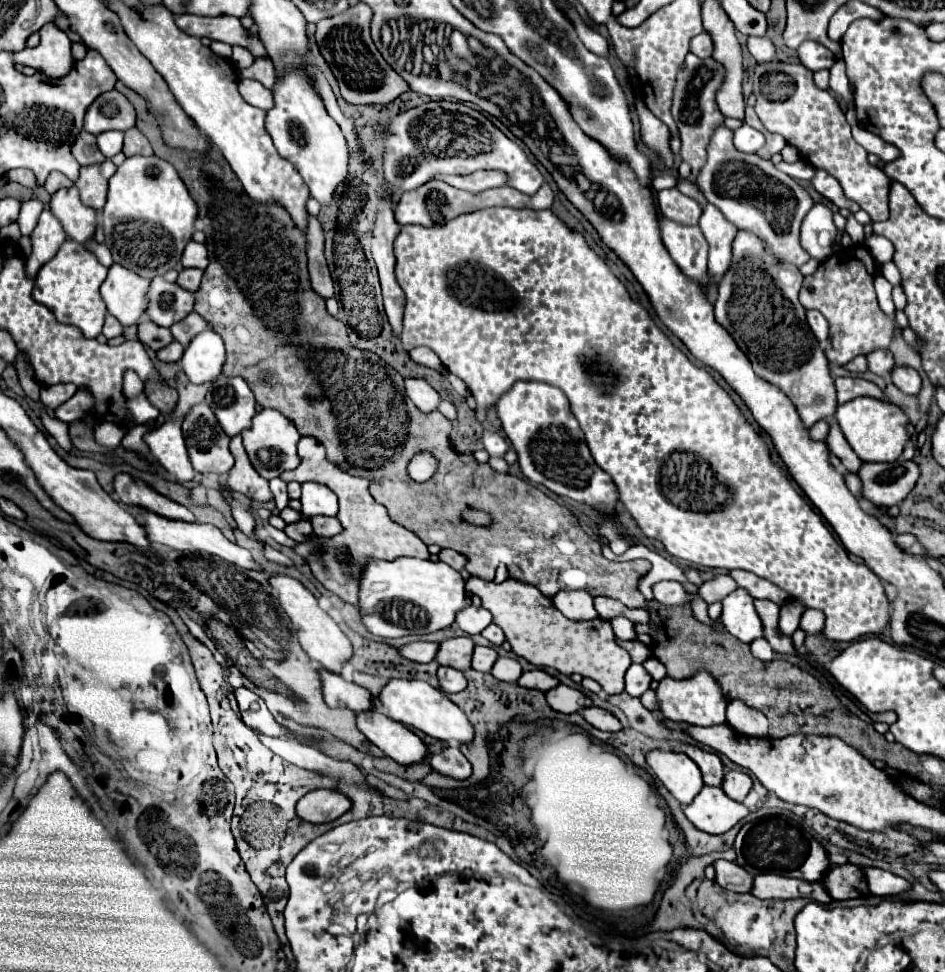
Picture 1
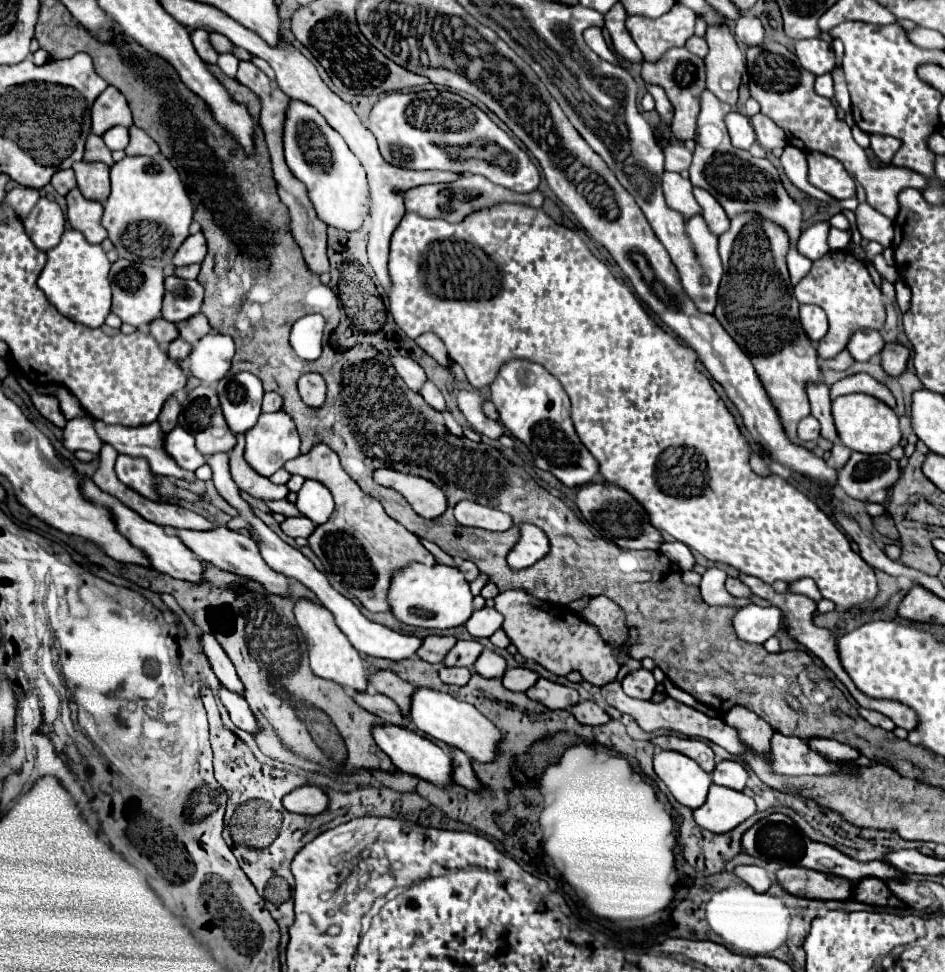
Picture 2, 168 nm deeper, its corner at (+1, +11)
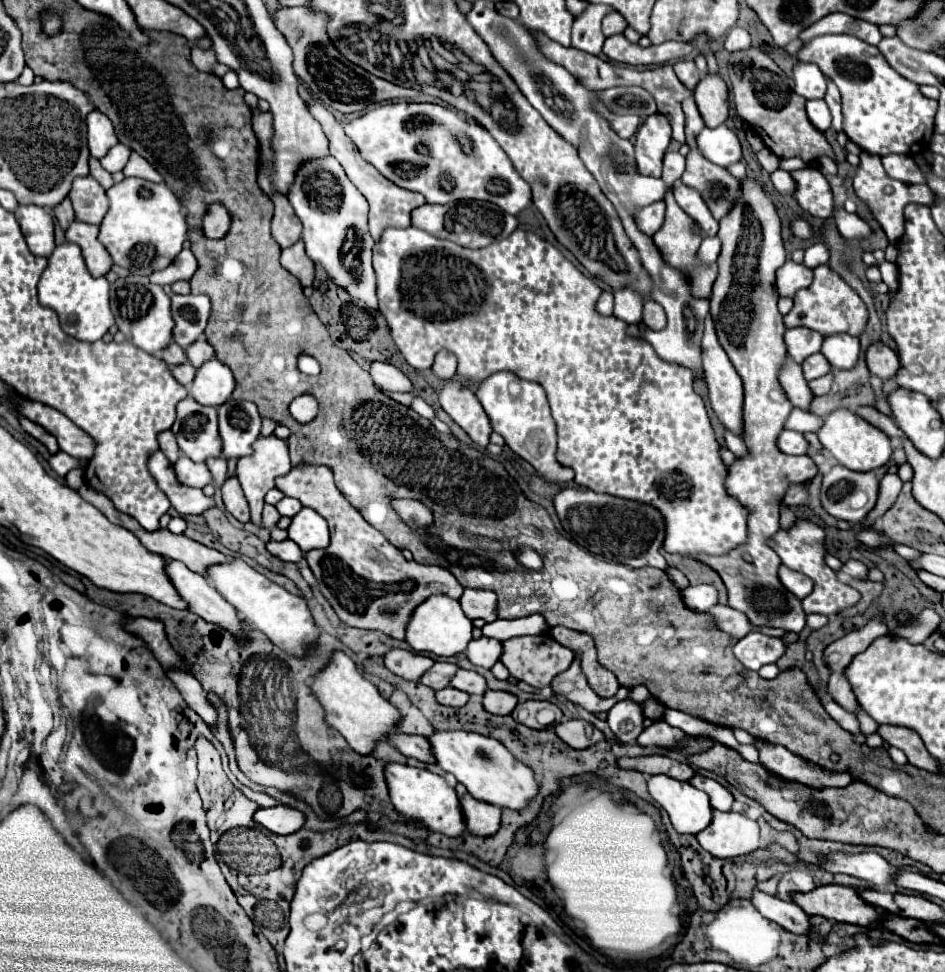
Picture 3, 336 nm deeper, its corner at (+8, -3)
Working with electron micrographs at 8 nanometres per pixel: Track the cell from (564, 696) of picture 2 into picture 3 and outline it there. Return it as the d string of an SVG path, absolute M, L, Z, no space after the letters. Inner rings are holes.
M528 700L528 702L518 704L518 706L512 710L512 718L518 720L520 724L526 724L526 726L530 726L530 728L540 730L540 728L544 728L544 726L536 720L536 716L538 716L538 712L544 710L544 708L556 712L556 722L562 720L562 710L560 710L556 704L552 704L552 702L542 702L542 700Z

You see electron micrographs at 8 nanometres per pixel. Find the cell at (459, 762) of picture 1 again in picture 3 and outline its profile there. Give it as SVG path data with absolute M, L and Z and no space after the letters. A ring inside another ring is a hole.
M456 784L456 792L462 804L462 812L466 816L468 830L472 834L482 834L482 836L494 834L500 826L500 808L472 798L472 794L466 792L466 786L462 784Z

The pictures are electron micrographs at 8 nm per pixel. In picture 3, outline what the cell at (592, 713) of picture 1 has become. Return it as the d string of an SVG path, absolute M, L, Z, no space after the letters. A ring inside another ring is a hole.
M566 720L554 726L554 732L572 748L588 748L600 740L604 740L604 734L594 728L590 722L586 720Z

